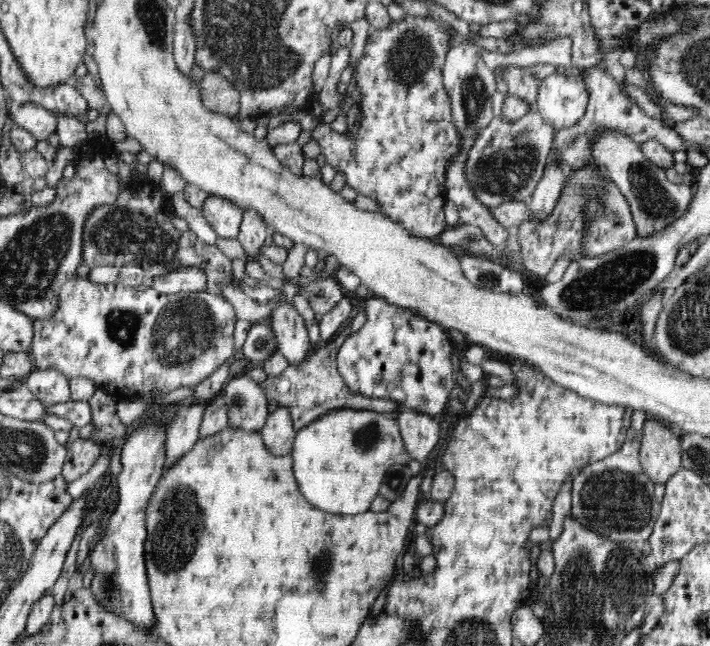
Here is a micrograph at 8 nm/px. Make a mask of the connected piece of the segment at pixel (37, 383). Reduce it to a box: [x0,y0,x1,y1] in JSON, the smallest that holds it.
[23,371,72,405]

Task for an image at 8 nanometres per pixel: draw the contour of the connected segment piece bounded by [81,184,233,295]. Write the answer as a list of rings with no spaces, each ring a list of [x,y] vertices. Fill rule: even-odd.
[[[151,184],[152,194],[142,192],[141,190],[129,190],[127,187],[122,188],[119,195],[116,196],[115,203],[104,203],[97,207],[92,208],[83,222],[83,233],[81,234],[81,264],[94,268],[95,266],[117,266],[119,269],[126,264],[138,264],[140,268],[145,270],[144,282],[151,284],[154,276],[162,276],[163,274],[172,272],[179,266],[185,264],[204,269],[206,273],[206,291],[208,293],[222,295],[220,291],[220,281],[222,284],[230,283],[233,274],[231,274],[231,260],[224,252],[220,251],[216,244],[208,245],[208,243],[201,241],[198,235],[192,230],[180,231],[172,225],[171,216],[166,212],[166,202],[158,204],[162,200],[162,193],[160,192],[159,185]]]

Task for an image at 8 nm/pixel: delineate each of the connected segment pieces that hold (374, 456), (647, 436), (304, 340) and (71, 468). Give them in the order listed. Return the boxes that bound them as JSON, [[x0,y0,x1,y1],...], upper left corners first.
[[291,408,423,515],[639,418,682,485],[270,298,312,362],[62,439,100,483]]

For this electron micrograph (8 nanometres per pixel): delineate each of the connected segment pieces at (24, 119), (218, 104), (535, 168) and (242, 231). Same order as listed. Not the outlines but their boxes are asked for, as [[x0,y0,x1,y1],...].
[[12,104,57,141],[200,73,240,116],[463,109,556,209],[237,208,272,258]]

